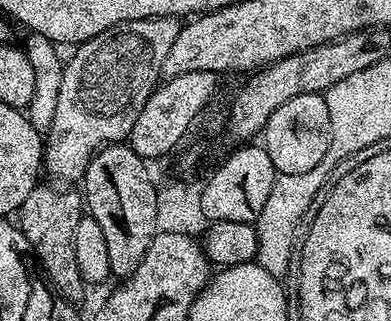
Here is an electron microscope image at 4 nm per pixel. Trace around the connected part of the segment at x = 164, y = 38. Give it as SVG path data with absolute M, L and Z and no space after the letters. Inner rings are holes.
M178 18L130 20L75 47L76 55L64 68L54 124L46 132L42 166L47 173L65 178L68 184L79 183L96 151L123 143L131 135L134 120L161 81L162 64L181 25Z

